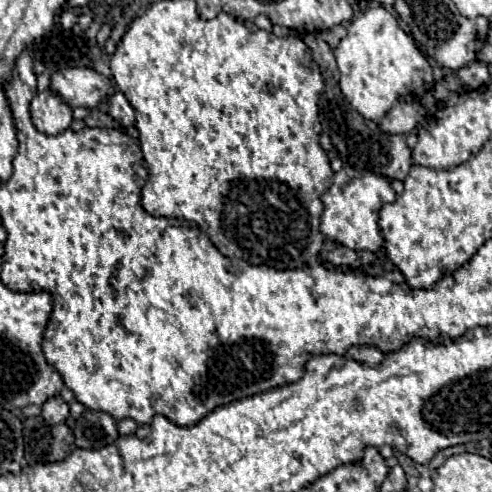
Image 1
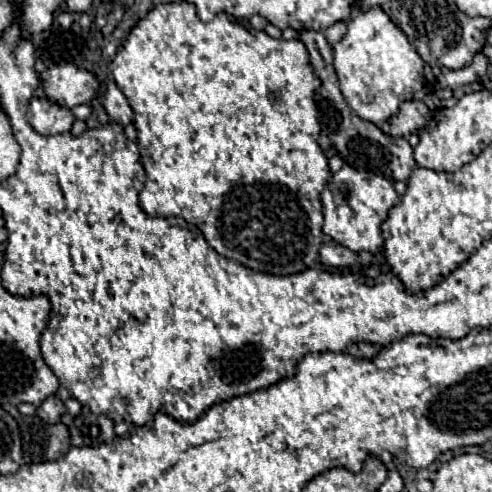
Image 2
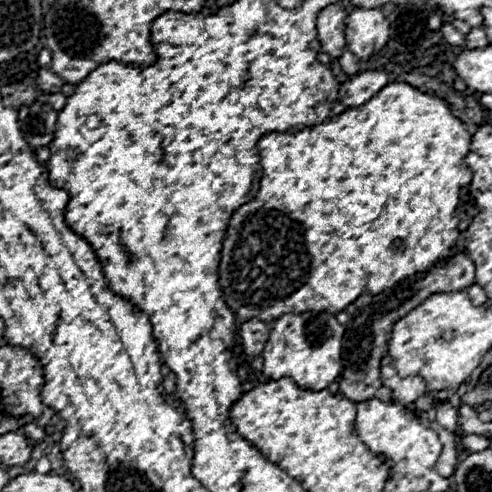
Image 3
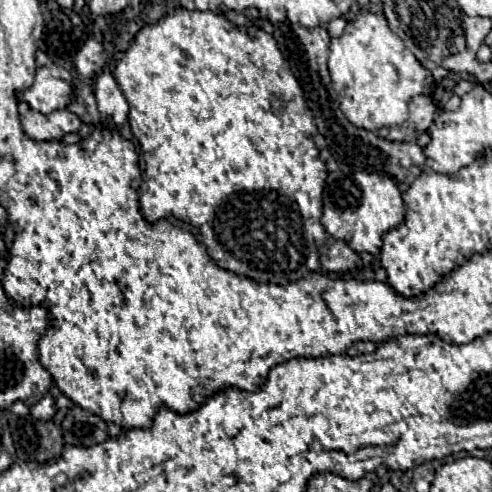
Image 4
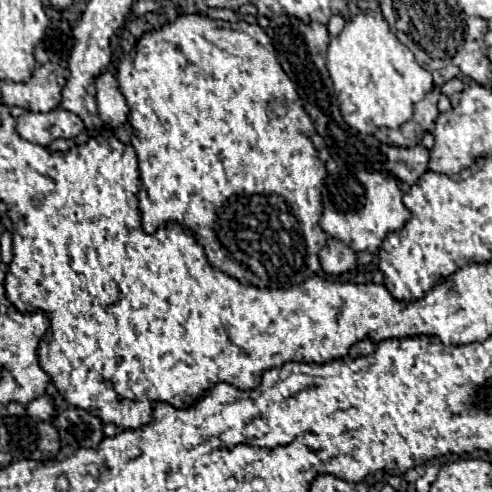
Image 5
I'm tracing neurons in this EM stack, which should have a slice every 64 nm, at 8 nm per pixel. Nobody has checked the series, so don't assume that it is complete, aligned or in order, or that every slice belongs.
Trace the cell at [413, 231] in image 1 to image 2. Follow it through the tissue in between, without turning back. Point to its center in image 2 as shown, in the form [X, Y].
[444, 217]

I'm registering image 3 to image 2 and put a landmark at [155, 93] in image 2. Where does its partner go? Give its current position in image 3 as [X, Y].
[379, 128]

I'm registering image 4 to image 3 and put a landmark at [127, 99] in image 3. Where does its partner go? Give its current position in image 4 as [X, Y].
[79, 335]

